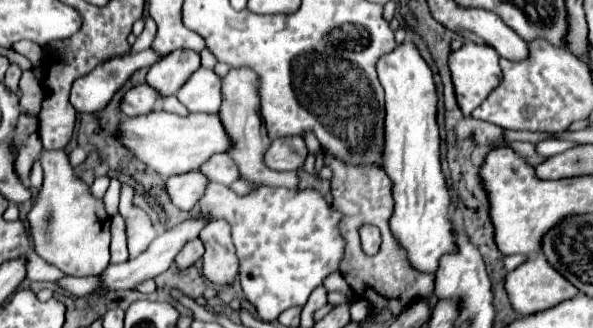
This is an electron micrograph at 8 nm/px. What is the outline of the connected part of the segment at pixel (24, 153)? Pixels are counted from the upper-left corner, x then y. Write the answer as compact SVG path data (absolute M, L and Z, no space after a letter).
M32 133L24 145L18 149L18 155L16 155L16 173L18 177L28 177L30 175L30 169L32 169L32 163L34 159L38 157L38 153L42 151L42 143L40 143L40 137L38 133Z

